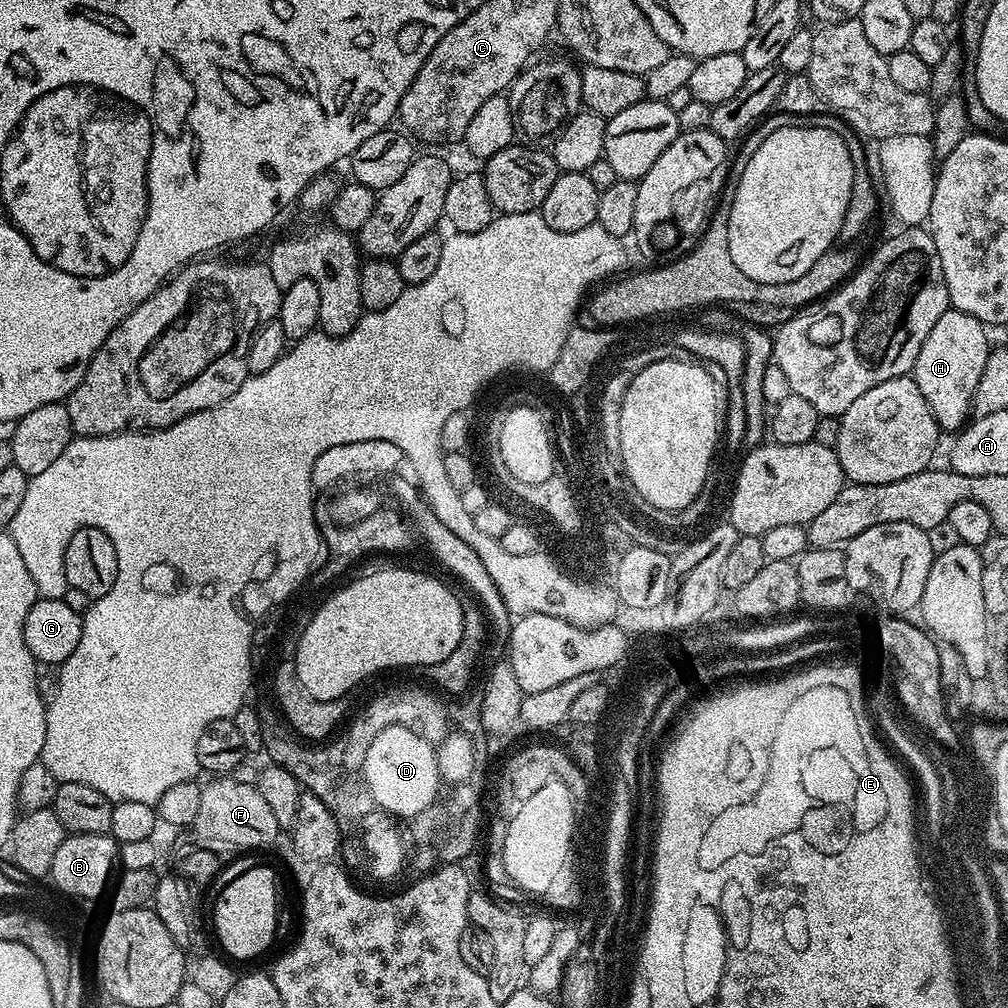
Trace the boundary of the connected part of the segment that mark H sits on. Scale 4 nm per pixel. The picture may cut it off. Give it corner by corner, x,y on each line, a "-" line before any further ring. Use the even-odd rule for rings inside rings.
949,307
942,318
934,322
934,330
926,334
926,342
922,342
922,350
918,350
910,375
918,390
922,390
922,398
926,398
936,425
945,433
959,433
969,423
974,390
978,390
978,378
982,378
982,366
986,366
990,351
988,332
978,318

